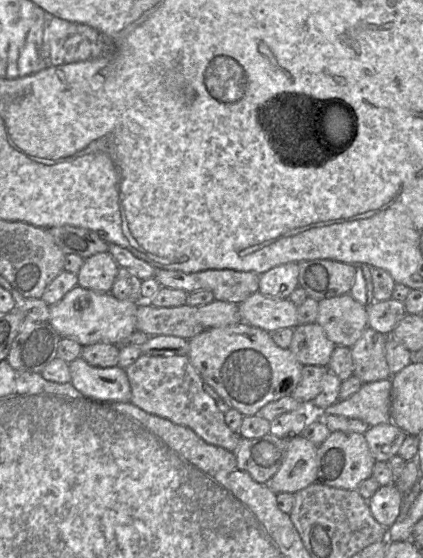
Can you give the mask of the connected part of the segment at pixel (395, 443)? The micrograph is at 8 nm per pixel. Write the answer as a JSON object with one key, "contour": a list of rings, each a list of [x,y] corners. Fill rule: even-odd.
{"contour":[[[393,422],[369,427],[364,433],[369,450],[376,461],[387,462],[398,454],[407,434]]]}

